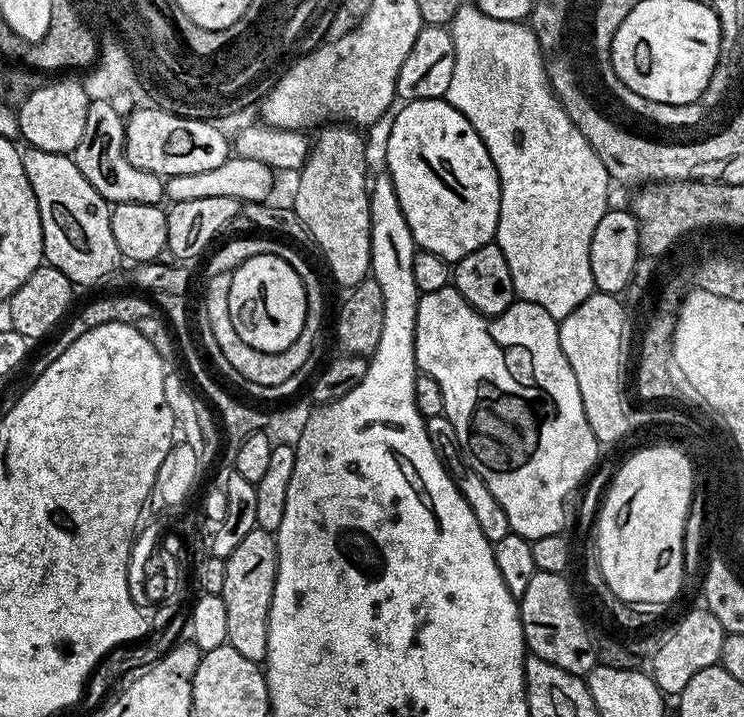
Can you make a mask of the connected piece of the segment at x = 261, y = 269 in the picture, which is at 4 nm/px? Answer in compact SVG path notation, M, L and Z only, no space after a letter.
M257 252L241 259L228 282L228 317L238 330L238 338L254 350L286 350L306 322L308 288L300 281L297 269L272 252Z

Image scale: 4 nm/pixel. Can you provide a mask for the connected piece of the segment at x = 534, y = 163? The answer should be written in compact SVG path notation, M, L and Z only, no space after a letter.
M462 6L456 11L450 31L454 38L454 78L450 78L450 90L446 99L468 119L470 126L474 126L478 138L482 138L482 142L494 162L496 173L500 179L500 217L494 243L500 247L502 254L506 254L506 262L510 266L510 278L514 278L514 290L517 297L542 306L542 310L546 310L546 314L550 314L558 322L562 321L566 318L566 314L570 314L570 310L574 310L579 304L586 302L586 298L596 286L594 274L590 274L590 238L594 238L594 226L598 226L598 222L602 222L604 215L610 211L608 171L606 166L602 166L598 154L594 154L590 142L586 142L584 135L574 126L574 122L566 114L564 105L557 99L556 93L549 84L545 53L541 49L539 40L536 39L536 33L527 23L518 20L490 18L486 14L482 14L482 10L478 7Z

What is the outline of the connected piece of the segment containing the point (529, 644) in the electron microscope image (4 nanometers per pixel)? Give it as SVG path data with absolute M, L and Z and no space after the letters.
M536 572L524 595L519 597L524 643L535 659L545 660L570 674L584 678L598 663L598 644L588 633L588 624L572 597L572 588L558 572Z

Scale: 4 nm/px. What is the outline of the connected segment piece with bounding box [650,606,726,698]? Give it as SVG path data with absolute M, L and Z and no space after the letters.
M703 606L690 609L673 626L672 633L657 646L656 653L652 656L652 668L650 667L650 675L665 697L679 697L686 682L690 682L690 678L694 678L698 670L706 670L706 666L720 663L725 635L722 622L718 622L718 618L714 618L714 614L710 614Z

